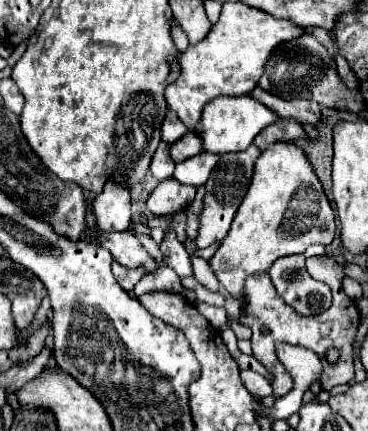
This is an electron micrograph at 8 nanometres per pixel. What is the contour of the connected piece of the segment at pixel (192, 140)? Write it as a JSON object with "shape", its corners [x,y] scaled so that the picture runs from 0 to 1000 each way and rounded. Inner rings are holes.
{"shape":[[[514,304],[514,309],[503,309],[486,327],[476,327],[476,332],[459,341],[459,350],[465,350],[465,369],[470,369],[476,378],[492,378],[492,374],[503,374],[503,369],[514,369],[514,364],[530,364],[530,360],[552,355],[552,341],[546,341],[541,313],[530,313],[524,304]]]}

